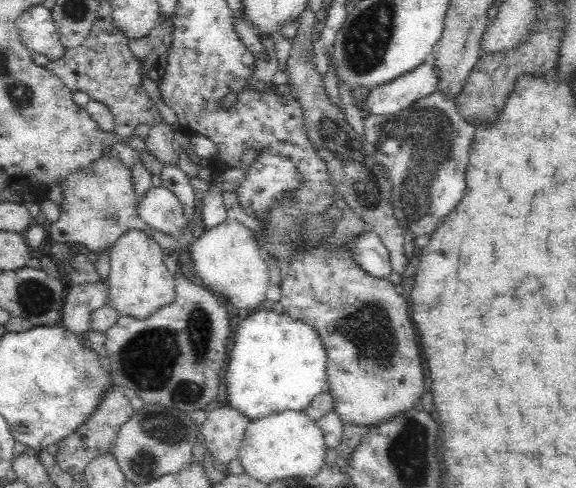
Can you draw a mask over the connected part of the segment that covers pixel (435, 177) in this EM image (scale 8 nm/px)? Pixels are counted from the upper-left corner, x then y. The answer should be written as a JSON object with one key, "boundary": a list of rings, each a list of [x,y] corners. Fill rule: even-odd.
{"boundary":[[[441,91],[420,98],[406,110],[388,116],[365,117],[364,143],[371,160],[383,166],[389,174],[392,185],[391,207],[398,226],[412,233],[414,244],[423,249],[429,242],[434,230],[442,224],[452,210],[456,210],[458,202],[462,202],[466,192],[466,166],[470,156],[470,142],[474,140],[476,128],[470,126],[457,113],[455,101]]]}

